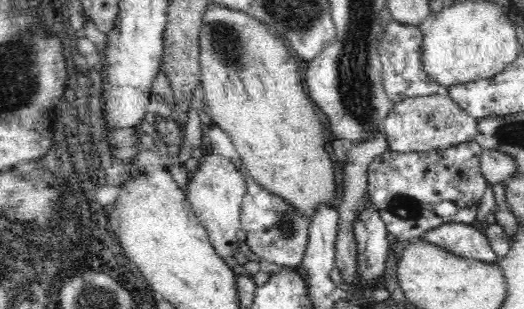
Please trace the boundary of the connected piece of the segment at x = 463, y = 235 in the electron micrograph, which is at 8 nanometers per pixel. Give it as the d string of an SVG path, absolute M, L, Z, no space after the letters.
M445 221L436 230L429 231L419 240L436 244L439 248L452 252L461 258L477 260L493 265L497 257L489 245L486 235L477 229L477 225Z

